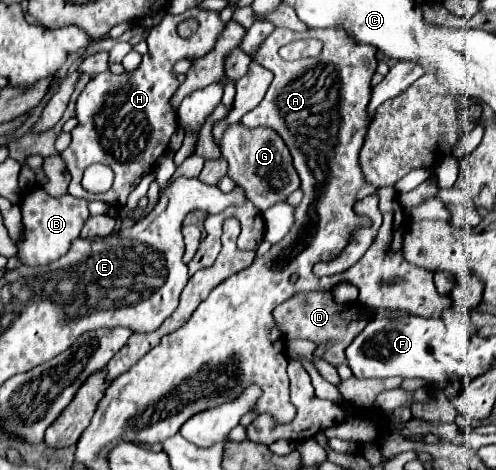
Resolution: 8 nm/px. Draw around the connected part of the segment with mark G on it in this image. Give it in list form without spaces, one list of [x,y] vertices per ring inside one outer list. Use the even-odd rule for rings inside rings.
[[[240,123],[230,125],[222,137],[220,145],[222,157],[230,163],[228,175],[246,189],[248,199],[260,209],[266,211],[270,205],[284,201],[292,191],[300,187],[300,177],[292,165],[292,157],[280,135],[272,129],[246,129]]]

